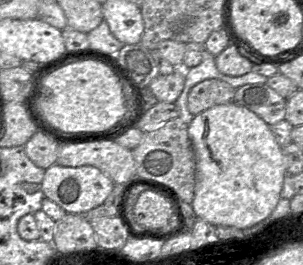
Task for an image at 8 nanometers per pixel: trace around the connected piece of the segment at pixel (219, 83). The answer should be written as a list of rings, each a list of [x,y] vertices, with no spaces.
[[[207,79],[194,85],[188,94],[188,109],[194,116],[216,105],[233,102],[236,89],[223,80]]]

